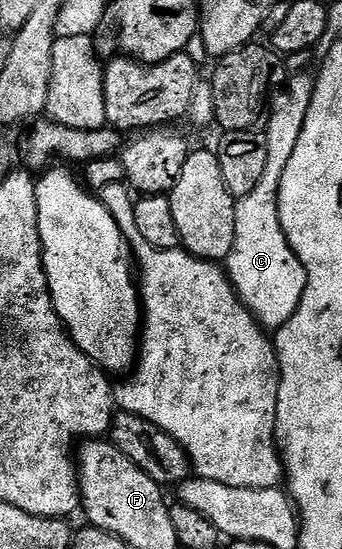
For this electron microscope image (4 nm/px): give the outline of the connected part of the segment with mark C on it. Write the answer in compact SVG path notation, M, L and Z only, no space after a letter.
M294 73L288 79L290 91L283 90L275 94L270 117L264 124L264 134L268 141L268 162L264 173L256 189L234 204L236 241L232 241L230 255L224 261L224 270L230 276L230 283L238 298L266 329L277 329L288 322L292 313L296 313L306 288L306 267L288 245L288 237L280 225L278 194L280 177L284 177L284 169L292 157L292 149L296 149L296 141L300 141L300 129L304 129L308 105L312 105L314 81L313 74Z

